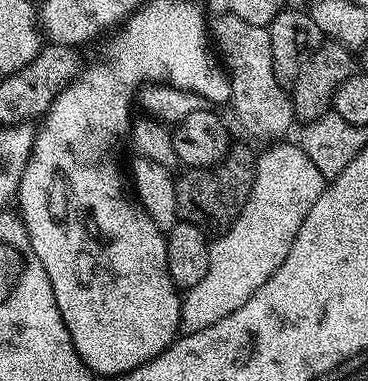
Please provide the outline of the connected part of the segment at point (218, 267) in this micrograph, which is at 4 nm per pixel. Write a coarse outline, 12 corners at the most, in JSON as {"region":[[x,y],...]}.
{"region":[[302,144],[255,159],[237,219],[210,242],[239,301],[285,263],[325,178]]}

